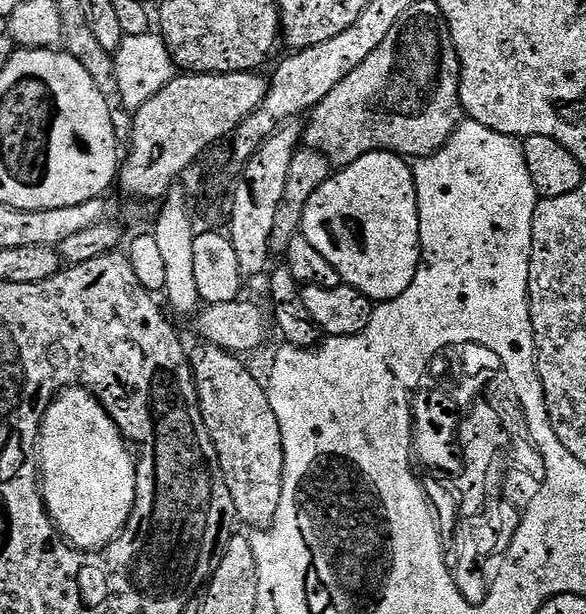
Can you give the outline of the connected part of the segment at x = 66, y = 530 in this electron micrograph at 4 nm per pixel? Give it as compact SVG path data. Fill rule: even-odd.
M66 388L53 399L41 421L37 461L41 499L57 533L78 550L100 551L121 533L137 499L137 462L129 455L127 439L96 396L85 388Z

